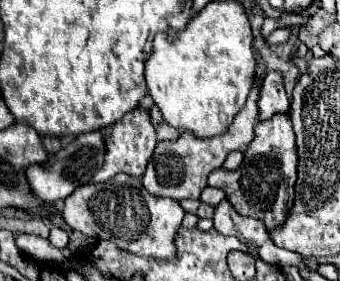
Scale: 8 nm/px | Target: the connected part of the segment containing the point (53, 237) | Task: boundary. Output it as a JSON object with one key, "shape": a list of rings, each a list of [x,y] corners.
{"shape":[[[52,227],[48,241],[50,241],[54,247],[66,249],[66,247],[68,247],[68,241],[70,241],[70,237],[68,237],[68,233],[66,233],[64,229],[60,229],[60,227]]]}

